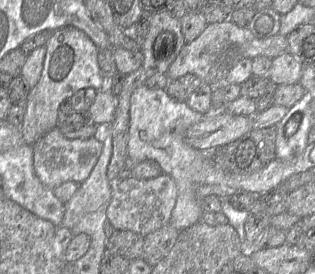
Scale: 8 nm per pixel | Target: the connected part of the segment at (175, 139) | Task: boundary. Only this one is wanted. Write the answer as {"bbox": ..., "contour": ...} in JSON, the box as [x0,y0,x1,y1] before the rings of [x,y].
{"bbox":[127,84,211,232],"contour":[[[143,84],[137,87],[131,94],[129,110],[129,138],[127,144],[127,152],[130,158],[128,166],[131,168],[133,165],[143,160],[151,159],[156,161],[163,169],[163,172],[168,174],[175,181],[178,187],[178,197],[171,216],[170,224],[180,232],[195,223],[200,222],[201,215],[203,213],[203,208],[197,197],[197,187],[199,184],[194,181],[196,159],[198,156],[207,155],[211,157],[211,155],[194,149],[185,141],[186,131],[192,125],[201,120],[203,116],[203,114],[192,110],[187,102],[178,101],[172,98],[165,89],[151,89],[147,87],[146,84]]]}

